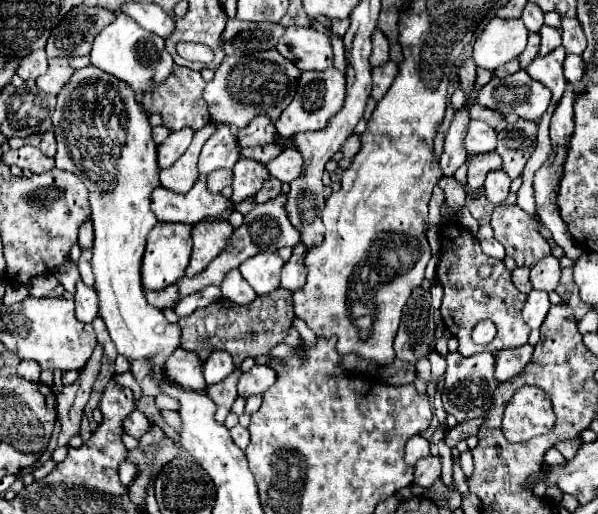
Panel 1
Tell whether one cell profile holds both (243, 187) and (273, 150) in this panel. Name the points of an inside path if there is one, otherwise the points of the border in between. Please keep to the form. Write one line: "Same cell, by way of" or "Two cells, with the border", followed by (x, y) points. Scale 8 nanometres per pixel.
Two cells, with the border (241, 156), (259, 161), (261, 164), (264, 164), (266, 166)

